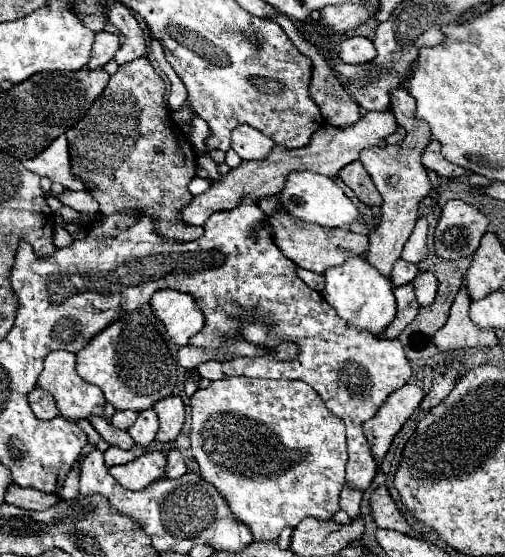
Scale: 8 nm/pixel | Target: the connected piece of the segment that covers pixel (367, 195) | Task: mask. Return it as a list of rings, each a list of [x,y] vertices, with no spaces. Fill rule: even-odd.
[[[359,160],[347,164],[347,166],[339,172],[339,178],[355,192],[355,196],[357,196],[363,204],[367,204],[367,206],[381,206],[381,204],[383,204],[381,194],[379,194],[377,188],[373,186],[371,176],[361,168],[361,162],[359,162]]]

